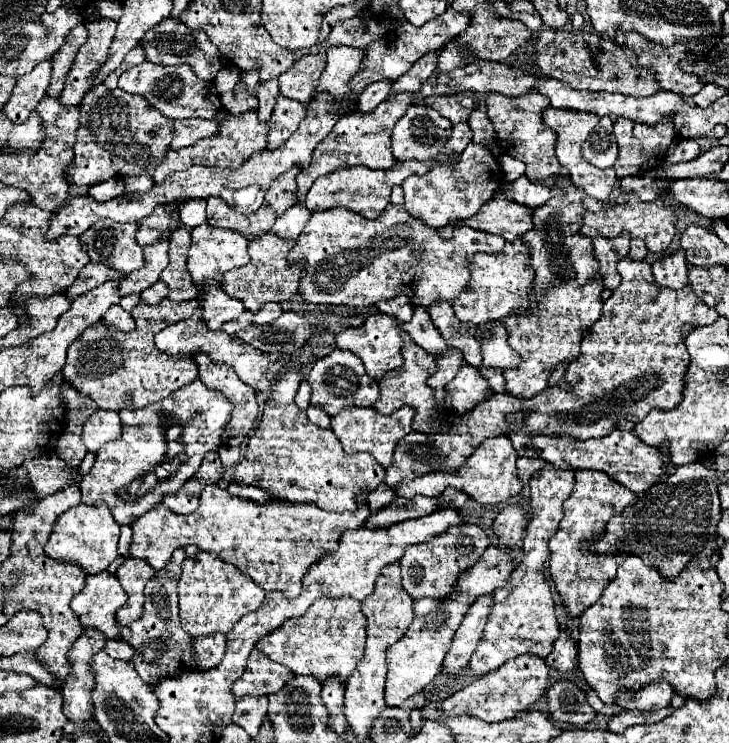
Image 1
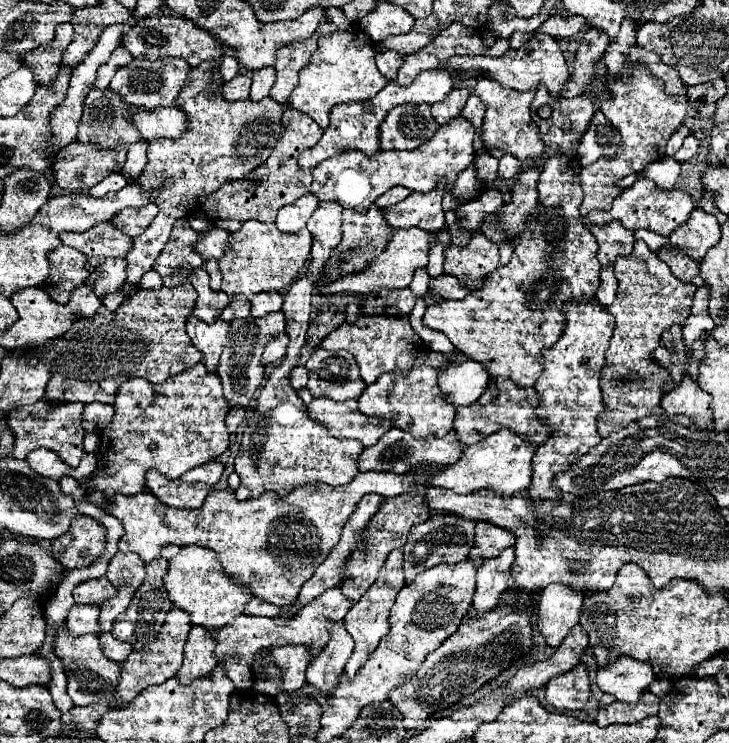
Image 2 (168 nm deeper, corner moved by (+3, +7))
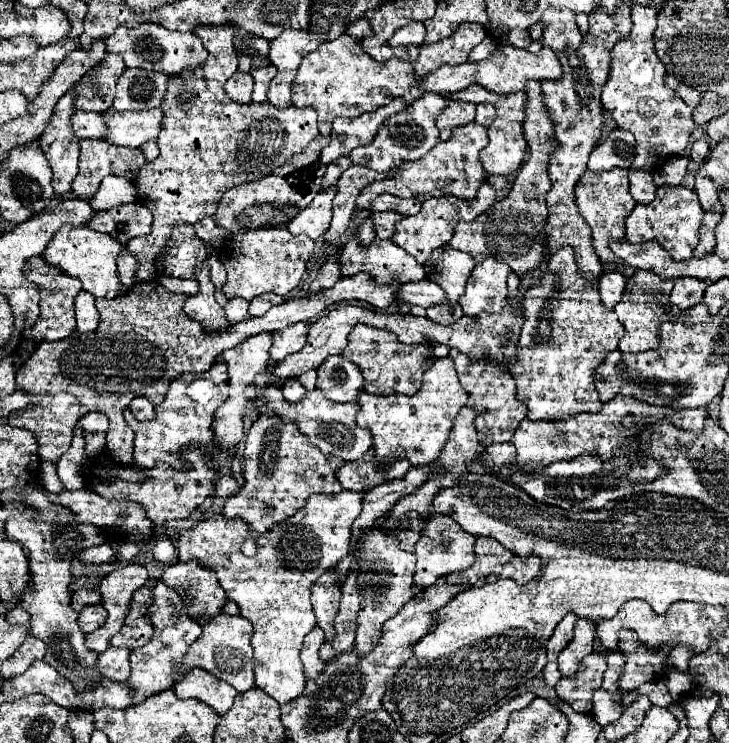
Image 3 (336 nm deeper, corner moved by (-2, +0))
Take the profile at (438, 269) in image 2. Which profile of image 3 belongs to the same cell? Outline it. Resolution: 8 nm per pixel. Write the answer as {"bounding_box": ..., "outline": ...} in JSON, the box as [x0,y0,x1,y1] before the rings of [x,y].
{"bounding_box":[370,211,402,239],"outline":[[[384,211],[384,213],[372,213],[370,217],[372,217],[374,231],[376,231],[376,235],[378,235],[380,239],[390,239],[396,221],[402,219],[400,213],[390,213],[390,211]]]}

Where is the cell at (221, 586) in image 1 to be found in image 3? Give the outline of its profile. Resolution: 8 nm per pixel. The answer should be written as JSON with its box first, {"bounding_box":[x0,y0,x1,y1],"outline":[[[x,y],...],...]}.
{"bounding_box":[162,561,226,617],"outline":[[[194,561],[166,567],[162,581],[180,595],[190,617],[218,615],[226,603],[224,591],[216,581],[216,573],[196,565]]]}

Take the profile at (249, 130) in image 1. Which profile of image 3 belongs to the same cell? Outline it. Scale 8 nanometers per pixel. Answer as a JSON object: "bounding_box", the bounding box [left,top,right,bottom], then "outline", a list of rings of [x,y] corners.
{"bounding_box":[126,25,318,281],"outline":[[[198,25],[192,31],[200,41],[204,43],[208,51],[208,59],[196,67],[196,69],[186,69],[184,73],[176,73],[168,81],[168,93],[164,97],[164,103],[160,105],[164,113],[162,121],[162,131],[158,135],[158,147],[160,155],[152,161],[146,163],[140,169],[140,175],[136,179],[136,189],[138,189],[138,199],[142,205],[146,205],[152,215],[152,230],[148,237],[132,239],[126,249],[138,259],[138,275],[136,281],[150,281],[154,279],[154,263],[158,253],[164,251],[164,245],[170,238],[172,227],[176,221],[200,221],[204,217],[212,217],[218,209],[218,203],[222,195],[244,183],[244,181],[254,181],[262,179],[266,175],[272,175],[274,169],[284,165],[284,161],[296,153],[304,153],[308,143],[318,135],[318,125],[316,125],[316,111],[314,109],[300,109],[300,107],[286,107],[286,109],[276,109],[272,103],[236,103],[232,101],[226,91],[224,83],[228,77],[238,67],[238,57],[234,53],[234,25]]]}

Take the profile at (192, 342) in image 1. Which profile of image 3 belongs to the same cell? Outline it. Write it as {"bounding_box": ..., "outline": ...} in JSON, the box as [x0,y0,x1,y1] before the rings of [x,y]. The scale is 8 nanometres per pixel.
{"bounding_box":[270,321,308,361],"outline":[[[300,321],[292,327],[286,327],[282,331],[272,333],[272,349],[270,349],[270,359],[280,361],[296,351],[300,351],[306,345],[306,333],[308,333],[308,323]]]}

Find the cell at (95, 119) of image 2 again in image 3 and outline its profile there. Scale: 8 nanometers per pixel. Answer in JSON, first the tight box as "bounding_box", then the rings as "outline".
{"bounding_box":[72,111,108,139],"outline":[[[74,111],[72,129],[78,139],[102,139],[104,133],[108,131],[102,113],[86,113],[86,111]]]}

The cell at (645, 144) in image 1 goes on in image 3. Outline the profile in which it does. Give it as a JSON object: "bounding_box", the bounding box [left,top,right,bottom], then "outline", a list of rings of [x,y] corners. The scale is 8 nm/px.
{"bounding_box":[576,169,636,265],"outline":[[[586,169],[586,173],[576,183],[576,205],[580,209],[580,215],[592,227],[594,249],[602,261],[612,261],[616,265],[624,265],[624,261],[614,257],[608,243],[620,241],[624,237],[624,221],[630,215],[630,211],[636,207],[636,201],[628,191],[628,171],[630,169],[610,169],[610,171]]]}

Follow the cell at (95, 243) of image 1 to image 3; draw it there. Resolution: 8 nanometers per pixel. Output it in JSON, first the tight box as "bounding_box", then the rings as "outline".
{"bounding_box":[42,225,122,299],"outline":[[[64,225],[64,229],[60,229],[52,237],[42,257],[50,267],[56,267],[58,271],[70,277],[80,279],[82,289],[92,293],[94,297],[114,299],[122,289],[122,283],[118,281],[118,271],[116,271],[116,257],[120,251],[122,251],[122,245],[118,245],[116,239],[108,237],[108,233],[98,233],[88,227],[78,229],[72,225]]]}

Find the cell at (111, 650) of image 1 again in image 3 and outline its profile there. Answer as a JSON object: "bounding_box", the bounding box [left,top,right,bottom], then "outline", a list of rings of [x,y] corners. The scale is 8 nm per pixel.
{"bounding_box":[96,647,130,681],"outline":[[[110,647],[104,653],[98,655],[96,659],[96,667],[100,671],[100,675],[108,677],[108,679],[116,679],[116,681],[126,681],[130,677],[130,649],[118,649],[118,647]]]}

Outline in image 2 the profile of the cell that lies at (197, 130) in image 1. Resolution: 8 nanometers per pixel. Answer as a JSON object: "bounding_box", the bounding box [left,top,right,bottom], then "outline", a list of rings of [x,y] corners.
{"bounding_box":[131,106,189,140],"outline":[[[131,106],[133,122],[143,134],[145,140],[155,140],[155,138],[179,138],[181,134],[187,132],[189,118],[183,114],[183,110],[177,108],[137,108]]]}

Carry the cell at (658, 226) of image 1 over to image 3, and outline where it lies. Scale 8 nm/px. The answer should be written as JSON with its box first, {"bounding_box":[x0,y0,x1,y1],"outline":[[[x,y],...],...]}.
{"bounding_box":[625,185,704,261],"outline":[[[682,185],[658,187],[656,201],[650,205],[636,205],[625,222],[625,239],[628,243],[656,241],[664,247],[676,261],[686,261],[692,257],[698,245],[698,227],[702,223],[704,209],[696,197],[696,191]]]}

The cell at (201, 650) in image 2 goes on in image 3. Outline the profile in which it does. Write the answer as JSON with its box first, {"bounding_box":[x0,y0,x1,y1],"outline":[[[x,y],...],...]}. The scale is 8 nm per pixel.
{"bounding_box":[174,669,236,715],"outline":[[[194,669],[188,673],[188,677],[174,685],[174,693],[180,699],[198,699],[206,705],[210,705],[218,715],[224,715],[236,697],[236,689],[232,685],[212,677],[210,673],[204,673],[204,669]]]}

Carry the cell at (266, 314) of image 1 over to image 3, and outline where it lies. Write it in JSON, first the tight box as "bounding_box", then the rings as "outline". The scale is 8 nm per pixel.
{"bounding_box":[248,293,284,317],"outline":[[[266,293],[266,295],[254,297],[254,299],[250,301],[248,311],[250,311],[250,315],[260,317],[260,315],[264,315],[268,309],[272,309],[272,307],[276,307],[276,305],[280,305],[280,303],[284,303],[284,297],[280,297],[280,295],[276,295],[276,293]]]}

